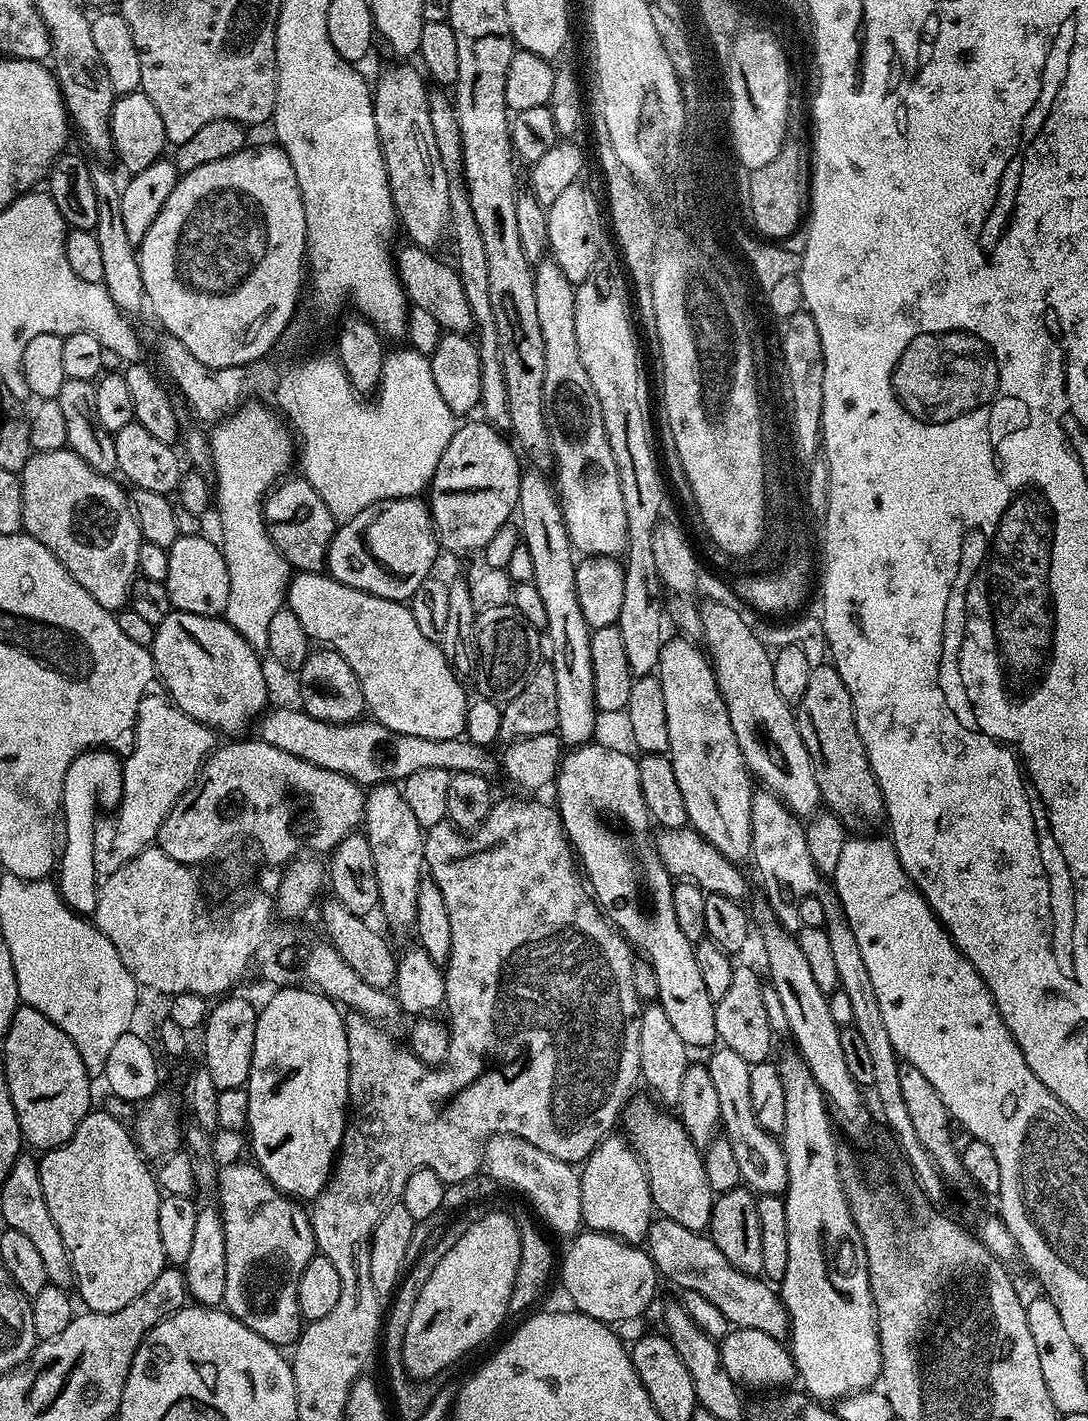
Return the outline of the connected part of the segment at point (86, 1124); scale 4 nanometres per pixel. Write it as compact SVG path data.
M89 1111L87 1116L82 1118L78 1130L65 1144L59 1148L49 1148L39 1157L40 1181L42 1182L42 1194L46 1198L46 1206L50 1210L50 1218L54 1218L54 1226L58 1226L58 1234L62 1234L64 1249L68 1251L68 1257L72 1259L72 1275L74 1277L75 1291L80 1291L80 1300L84 1303L83 1307L89 1312L117 1312L122 1310L134 1300L142 1295L150 1285L156 1281L158 1274L166 1266L164 1251L162 1250L162 1234L158 1234L158 1210L162 1199L161 1189L156 1183L156 1177L153 1169L147 1168L145 1157L139 1148L136 1147L136 1141L133 1133L124 1129L124 1124L116 1116L111 1116L108 1112Z

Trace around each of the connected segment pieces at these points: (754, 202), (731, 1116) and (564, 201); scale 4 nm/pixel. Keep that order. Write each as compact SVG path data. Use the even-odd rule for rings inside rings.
M792 108L792 136L784 136L784 144L780 147L779 154L774 158L774 162L766 162L766 166L755 169L751 173L752 176L748 180L748 212L752 215L752 224L757 228L755 231L759 233L761 237L767 238L772 242L784 242L787 241L787 236L795 230L796 227L801 227L802 221L805 219L806 213L810 208L810 185L812 182L812 161L810 159L810 144L809 144L810 128L800 128L800 116L796 116L796 108Z
M723 1046L716 1050L706 1060L706 1067L711 1081L714 1082L714 1091L718 1094L722 1132L733 1150L735 1161L738 1162L741 1181L760 1196L783 1196L788 1189L784 1150L781 1141L773 1133L762 1130L762 1126L758 1126L754 1118L750 1106L750 1066L739 1054L734 1054L734 1050Z
M577 182L566 186L566 190L562 190L562 194L558 194L558 198L554 198L554 202L547 208L548 213L548 249L551 259L556 261L556 265L562 270L562 274L566 274L566 278L573 286L580 284L596 271L600 256L600 247L604 244L604 232L606 236L606 216L602 211L600 213L600 204L596 201L596 196L588 188L583 188L583 183Z

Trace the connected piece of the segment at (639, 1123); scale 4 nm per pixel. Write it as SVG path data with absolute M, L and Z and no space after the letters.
M629 1099L626 1105L626 1111L622 1116L622 1128L624 1124L625 1130L623 1131L626 1133L626 1139L631 1144L632 1151L640 1157L640 1163L643 1164L644 1172L648 1175L648 1185L655 1211L661 1217L672 1219L688 1231L703 1233L708 1223L712 1221L714 1193L710 1182L707 1181L701 1149L697 1148L696 1143L688 1137L686 1130L680 1125L675 1115L667 1116L666 1113L659 1112L659 1110L664 1110L657 1107L651 1099L648 1099L649 1101L636 1099Z

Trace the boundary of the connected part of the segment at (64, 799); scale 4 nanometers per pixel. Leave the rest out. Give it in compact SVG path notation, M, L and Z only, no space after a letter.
M88 749L72 760L67 768L64 779L64 789L61 792L62 832L66 834L62 858L58 860L57 888L64 903L79 915L88 916L95 913L97 894L99 892L98 879L96 880L96 860L94 858L94 838L96 836L96 802L99 800L106 806L115 807L123 796L124 780L123 765L118 756L107 749Z

